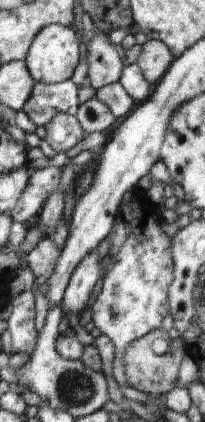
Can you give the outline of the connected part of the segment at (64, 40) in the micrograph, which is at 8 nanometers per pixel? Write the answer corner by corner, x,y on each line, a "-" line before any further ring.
48,25
35,37
25,60
28,72
35,82
59,83
72,76
76,64
80,62
80,40
71,26

